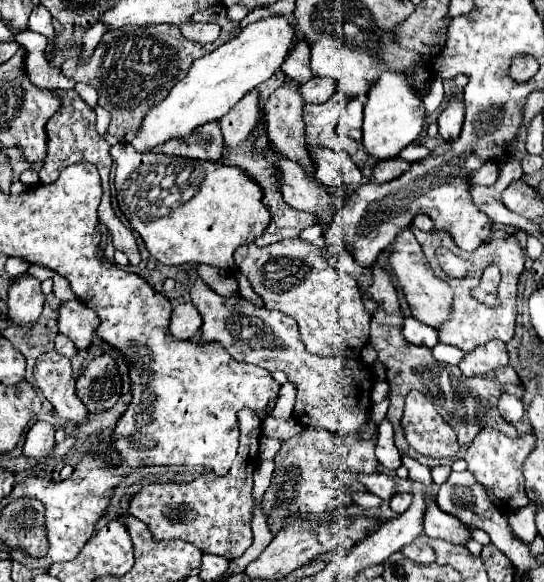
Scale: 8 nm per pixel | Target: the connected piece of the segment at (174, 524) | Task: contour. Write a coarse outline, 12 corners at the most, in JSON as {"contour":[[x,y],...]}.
{"contour":[[238,412],[226,476],[150,484],[130,502],[154,540],[238,558],[252,544],[262,422]]}

